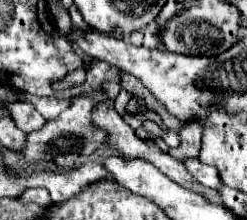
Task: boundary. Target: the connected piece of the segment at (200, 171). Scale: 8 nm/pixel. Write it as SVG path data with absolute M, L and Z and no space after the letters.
M186 160L184 162L188 172L206 188L220 188L222 180L218 178L218 170L214 166L206 166L200 160Z

